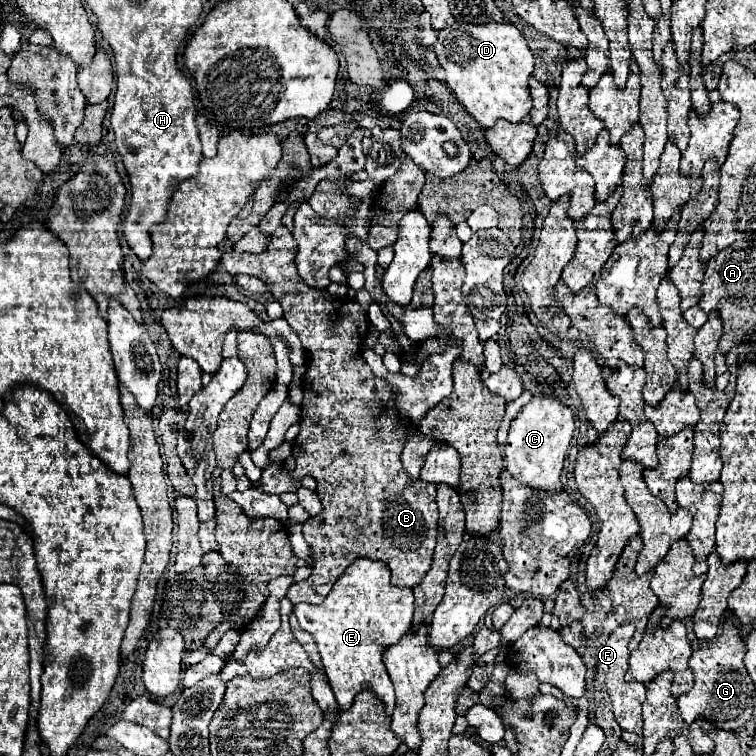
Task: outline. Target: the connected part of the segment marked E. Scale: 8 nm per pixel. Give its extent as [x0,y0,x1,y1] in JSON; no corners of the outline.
[294,557,414,717]

